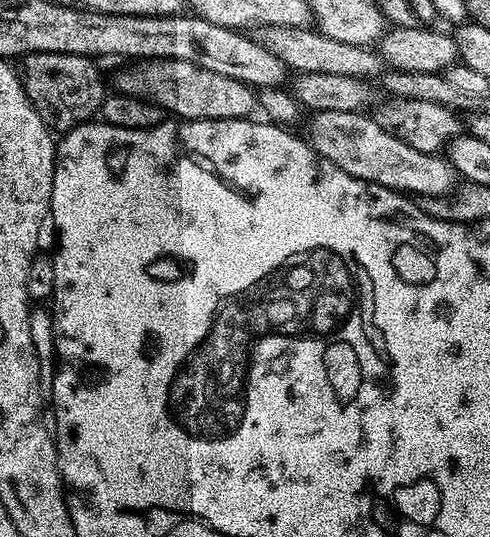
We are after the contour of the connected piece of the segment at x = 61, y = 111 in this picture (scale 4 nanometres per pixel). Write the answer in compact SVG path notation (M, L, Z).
M34 53L23 56L22 82L24 92L48 128L56 133L67 133L80 123L95 120L100 115L106 88L100 71L87 55L70 53Z

